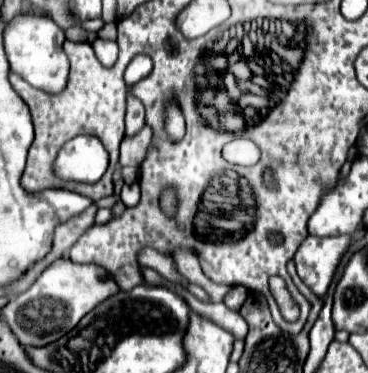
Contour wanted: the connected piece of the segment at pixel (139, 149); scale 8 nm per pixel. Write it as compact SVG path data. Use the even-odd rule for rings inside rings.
M143 126L139 134L135 134L133 138L123 138L121 142L121 158L119 164L121 166L141 166L141 160L147 154L147 148L151 144L151 128Z

